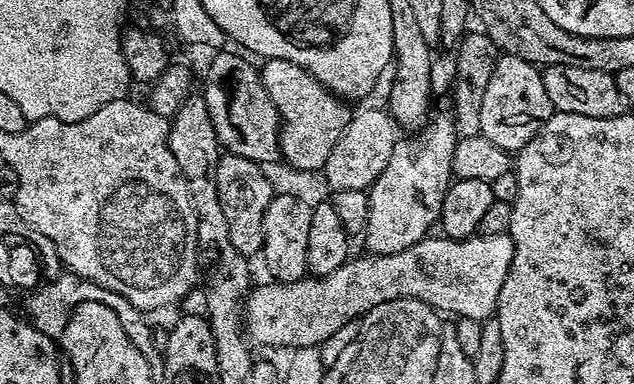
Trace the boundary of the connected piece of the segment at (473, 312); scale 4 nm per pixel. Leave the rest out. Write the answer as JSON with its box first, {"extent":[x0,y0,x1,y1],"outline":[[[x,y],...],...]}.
{"extent":[243,232,513,348],"outline":[[[508,232],[497,236],[478,234],[465,240],[430,234],[395,254],[364,255],[346,260],[335,274],[290,284],[256,285],[243,305],[244,335],[265,348],[316,348],[325,344],[335,330],[354,323],[375,306],[399,298],[430,304],[438,313],[450,312],[453,318],[466,316],[484,322],[497,311],[499,290],[503,290],[507,270],[511,270],[513,240]]]}

